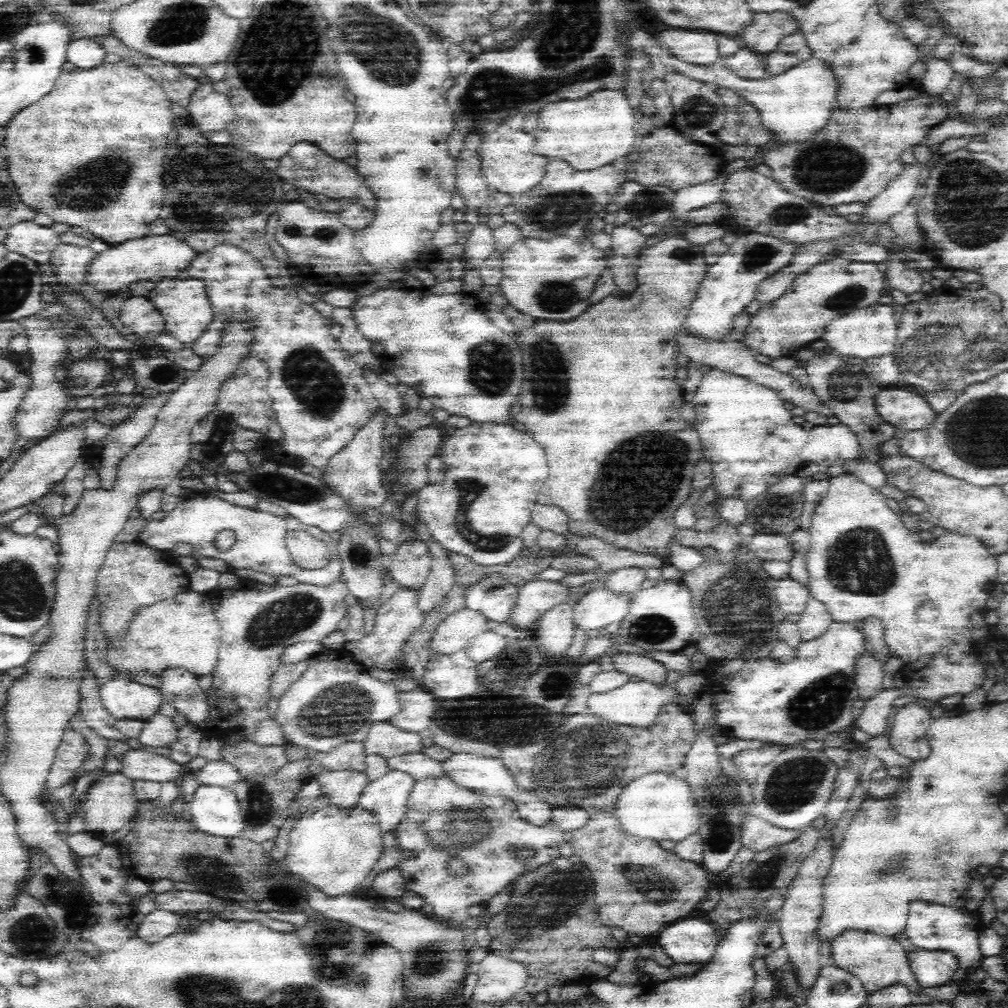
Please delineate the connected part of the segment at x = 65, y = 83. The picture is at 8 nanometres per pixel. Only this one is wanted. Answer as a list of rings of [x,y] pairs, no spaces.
[[[123,61],[103,63],[90,70],[74,69],[60,73],[52,90],[34,106],[28,106],[22,114],[14,116],[6,128],[7,169],[22,203],[48,214],[54,222],[88,230],[96,239],[109,244],[117,245],[148,236],[148,226],[159,218],[163,204],[162,160],[166,158],[166,140],[174,124],[170,116],[171,101],[160,92],[163,92],[162,85],[158,86],[140,68]]]

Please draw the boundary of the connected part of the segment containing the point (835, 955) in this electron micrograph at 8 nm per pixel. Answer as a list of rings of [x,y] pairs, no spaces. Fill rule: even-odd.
[[[846,930],[831,943],[830,948],[833,964],[858,977],[867,993],[882,990],[892,984],[903,984],[910,992],[921,990],[910,968],[908,953],[894,938],[865,930]]]

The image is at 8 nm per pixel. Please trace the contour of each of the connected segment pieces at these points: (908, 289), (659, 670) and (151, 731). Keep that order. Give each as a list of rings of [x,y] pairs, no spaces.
[[[891,253],[890,258],[884,262],[883,271],[886,285],[894,288],[894,290],[900,290],[906,296],[920,292],[923,284],[921,271],[908,269],[904,264],[902,254]]]
[[[626,653],[616,654],[611,658],[616,671],[626,674],[628,677],[637,676],[643,681],[652,682],[656,685],[672,685],[667,682],[667,669],[662,663],[655,659],[648,658],[646,655]]]
[[[158,712],[145,721],[138,739],[143,746],[170,748],[170,745],[176,742],[178,730],[179,727],[174,724],[172,717]]]

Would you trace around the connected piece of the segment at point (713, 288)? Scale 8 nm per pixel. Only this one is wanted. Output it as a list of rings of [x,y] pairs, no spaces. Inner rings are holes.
[[[757,232],[739,233],[736,241],[728,246],[726,254],[707,268],[698,287],[697,297],[686,316],[685,332],[704,340],[729,340],[734,320],[746,312],[750,302],[754,302],[758,284],[784,268],[792,260],[798,245]]]

